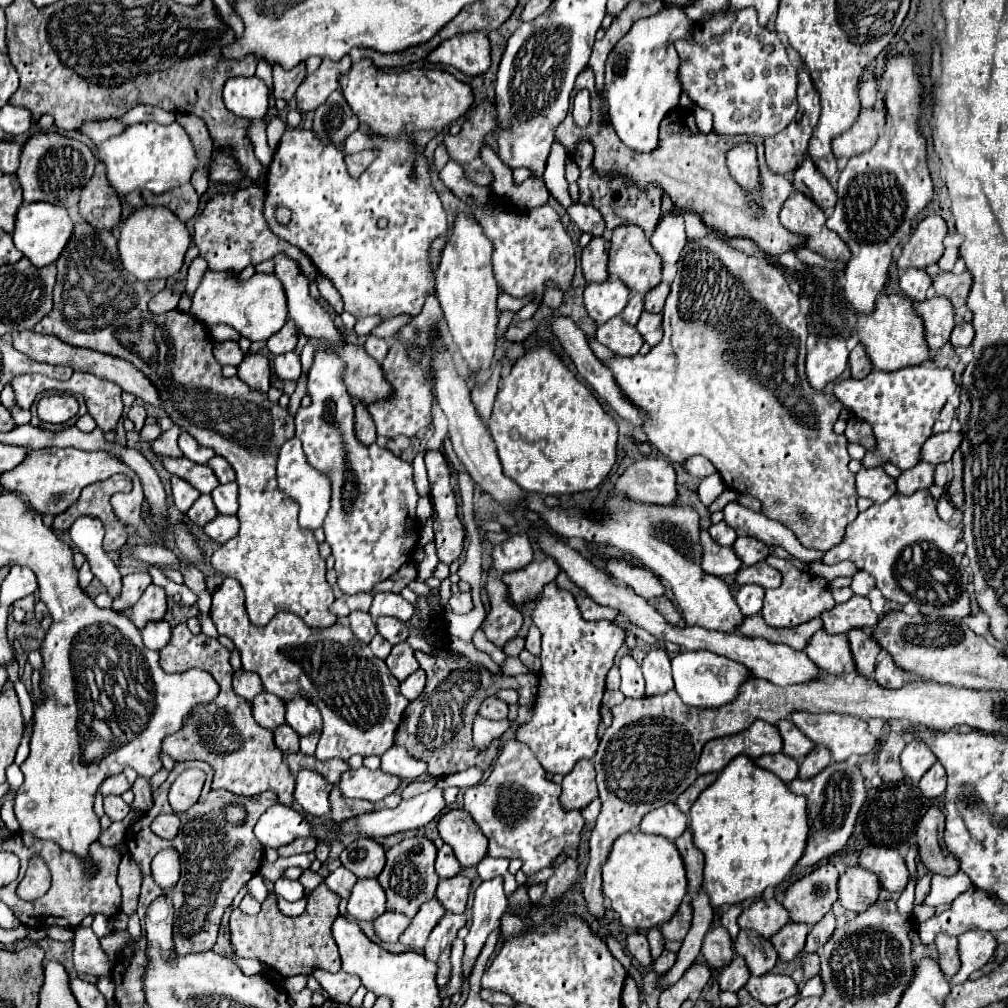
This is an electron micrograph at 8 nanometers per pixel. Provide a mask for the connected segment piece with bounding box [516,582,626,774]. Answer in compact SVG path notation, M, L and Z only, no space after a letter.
M548 584L544 592L540 594L536 608L532 612L534 624L542 632L542 668L540 668L540 686L536 704L532 710L532 720L526 724L520 724L516 730L516 740L528 744L528 748L534 752L538 762L552 774L568 774L574 764L582 758L592 758L598 748L598 724L600 724L600 704L602 694L606 690L606 674L614 666L616 652L624 644L624 630L608 620L598 622L586 622L574 602L574 596L566 590L556 588L556 584Z

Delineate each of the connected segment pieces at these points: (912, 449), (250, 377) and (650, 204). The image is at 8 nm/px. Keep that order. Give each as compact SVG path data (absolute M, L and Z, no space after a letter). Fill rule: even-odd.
M930 360L928 364L906 366L896 372L872 370L864 380L842 380L834 388L834 396L852 410L858 418L866 420L874 428L878 440L876 452L868 452L862 460L864 466L880 466L880 462L890 460L900 470L908 470L918 464L922 444L932 436L932 424L946 404L948 396L956 392L954 372L950 368L936 368Z
M248 354L242 360L242 366L238 366L238 378L242 376L242 382L246 382L252 390L268 392L270 388L270 364L266 356L260 354Z
M580 140L578 148L576 148L576 164L580 168L580 180L578 180L580 202L592 204L594 208L598 208L608 230L614 230L616 226L622 226L622 224L638 224L644 232L654 230L658 220L660 220L660 202L662 202L660 188L656 184L650 184L644 192L638 192L634 186L628 186L624 180L600 178L590 168L592 154L594 154L592 142L590 140ZM614 194L620 194L620 196L614 196Z

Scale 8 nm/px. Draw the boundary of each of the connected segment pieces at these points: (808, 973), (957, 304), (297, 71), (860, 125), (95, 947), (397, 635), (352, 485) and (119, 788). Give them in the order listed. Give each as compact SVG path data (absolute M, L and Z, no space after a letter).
M802 952L800 956L804 958L804 982L806 982L808 978L820 972L820 958L818 954L808 954L808 952Z
M942 272L932 280L932 288L936 292L936 296L948 298L954 306L954 312L958 318L962 318L964 322L972 320L972 312L966 306L966 298L972 286L972 276L970 272L962 272L962 274L954 274L954 272Z
M304 62L294 66L292 70L286 70L280 64L274 64L274 96L290 100L296 94L298 86L302 84L304 78L306 78L306 64Z
M868 108L862 110L858 120L852 124L852 128L848 128L848 132L836 136L836 140L832 140L832 152L836 158L852 158L854 154L862 154L866 150L870 150L882 128L884 128L884 108Z
M78 928L74 936L74 968L78 974L94 974L96 977L112 973L112 964L104 954L92 928Z
M384 616L376 620L376 626L378 626L378 634L382 634L390 644L400 644L408 638L408 628L402 620Z
M318 340L314 364L308 374L308 394L312 404L308 408L300 408L296 414L296 436L302 442L306 460L312 468L326 474L332 482L332 506L324 520L326 542L332 548L332 556L336 560L334 570L338 574L338 586L346 594L370 592L374 584L392 576L410 556L418 542L418 522L416 518L416 502L418 494L412 480L412 462L406 462L392 454L388 448L380 448L378 444L362 444L354 430L354 404L352 396L344 386L344 360L336 350L340 350L344 340Z
M116 774L116 776L110 776L108 780L104 780L104 784L100 786L100 792L102 792L102 796L120 796L128 788L130 788L130 784L128 784L126 776Z

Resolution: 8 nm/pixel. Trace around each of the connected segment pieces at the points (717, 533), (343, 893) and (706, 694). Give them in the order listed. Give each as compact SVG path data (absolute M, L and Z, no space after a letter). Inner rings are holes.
M724 520L718 522L718 524L712 524L712 526L708 528L708 532L710 532L712 538L718 540L718 544L722 544L722 546L732 546L734 540L736 540L736 536L738 536L738 534L734 532L734 528L730 528Z
M344 866L336 868L334 872L330 872L330 874L326 876L326 880L324 880L324 884L326 884L332 892L336 892L340 898L346 898L346 900L348 900L350 890L354 888L356 882L358 882L358 878L356 878L350 870L346 870Z
M682 650L672 658L672 676L676 682L676 692L684 704L696 708L718 708L734 700L746 680L752 678L748 668L740 662L728 660L708 650Z

